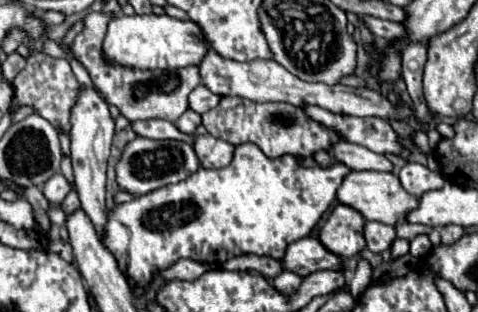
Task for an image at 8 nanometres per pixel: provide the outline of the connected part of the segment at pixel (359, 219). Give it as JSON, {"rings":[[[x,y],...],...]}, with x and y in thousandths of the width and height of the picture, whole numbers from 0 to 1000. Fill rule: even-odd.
{"rings":[[[705,654],[667,737],[667,776],[713,827],[747,821],[764,795],[759,718],[764,705],[747,673],[722,654]]]}

